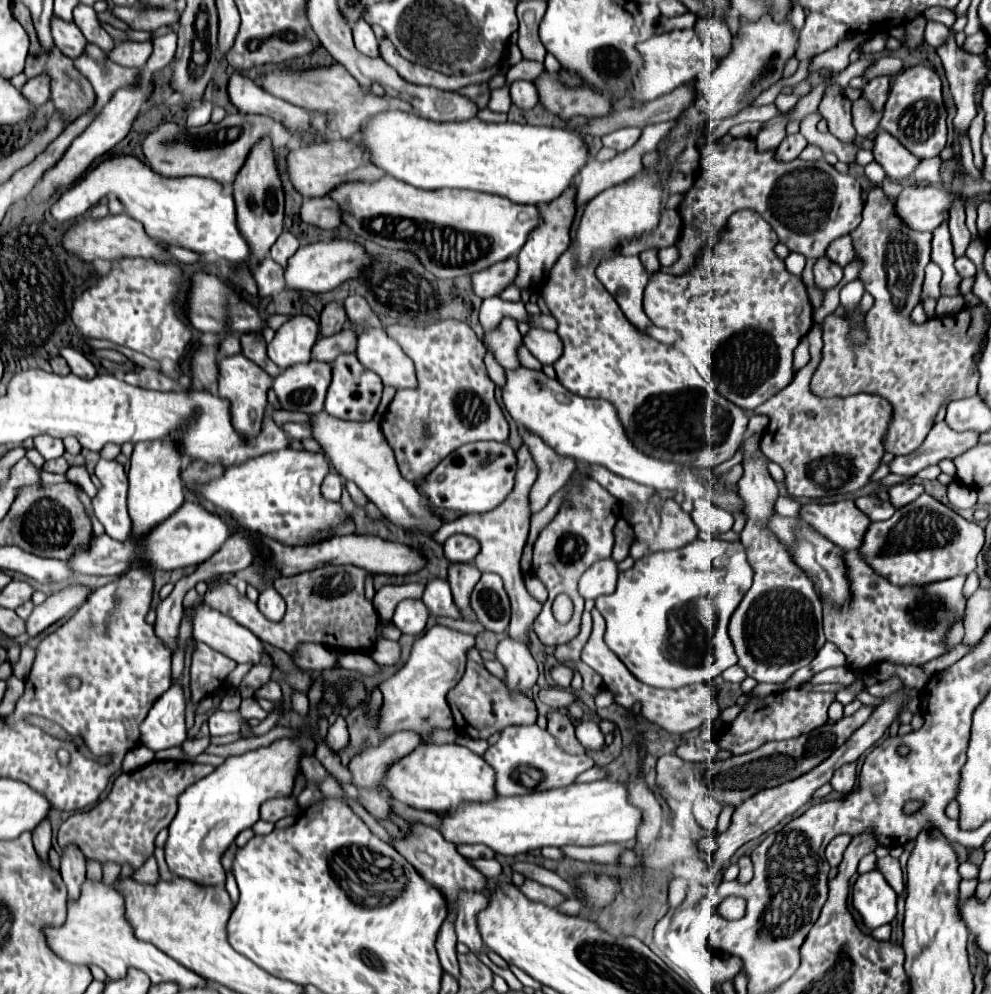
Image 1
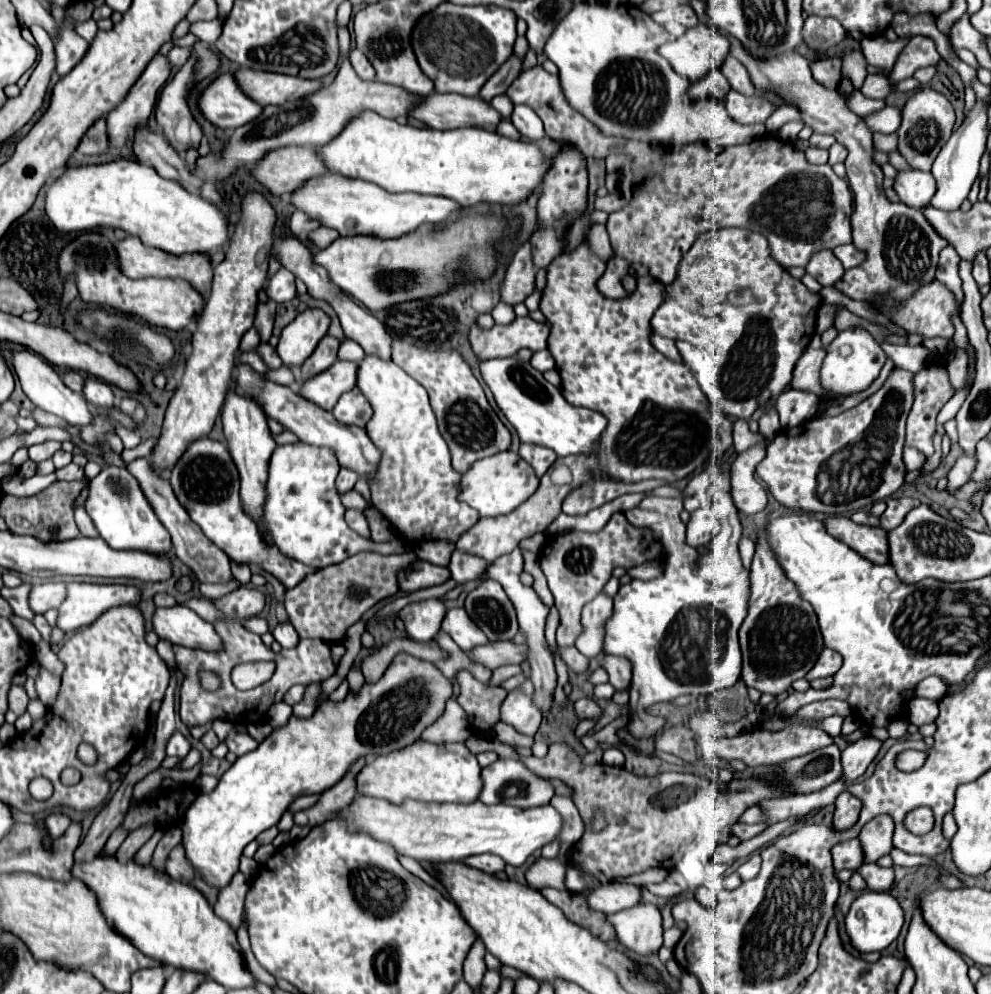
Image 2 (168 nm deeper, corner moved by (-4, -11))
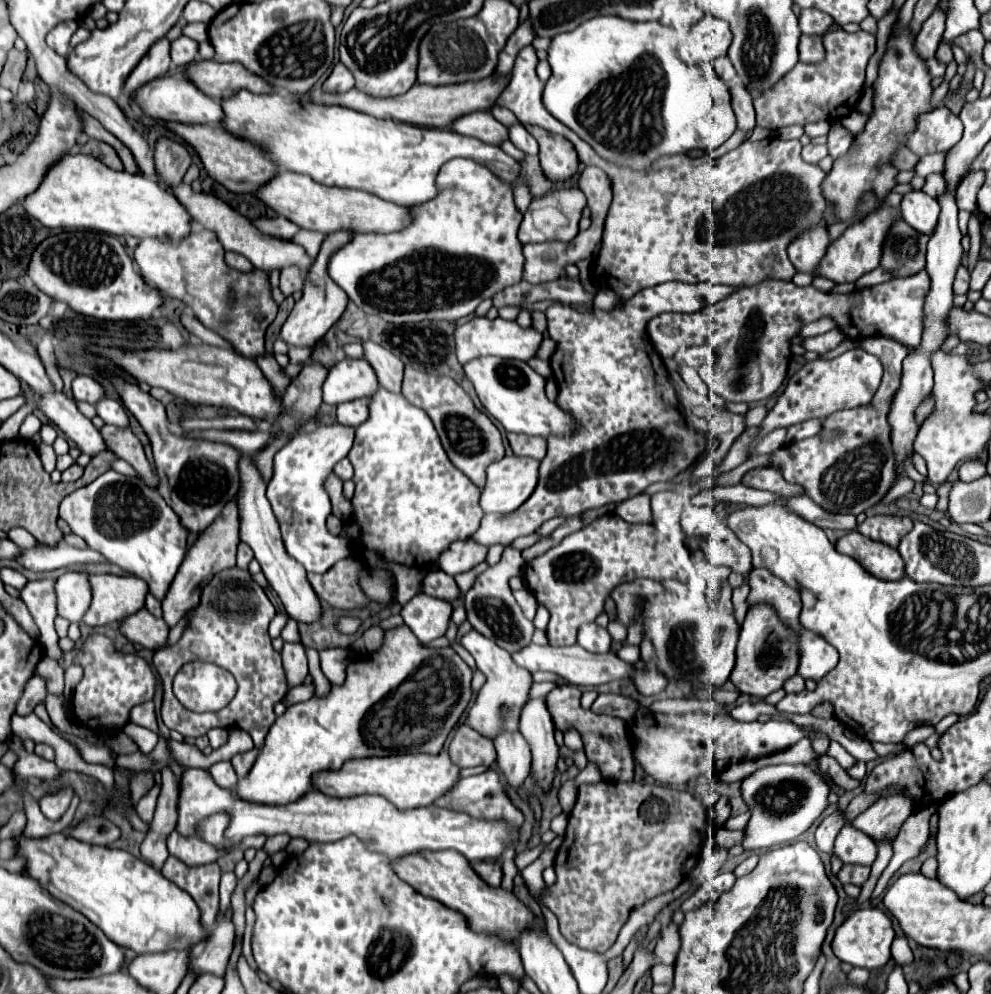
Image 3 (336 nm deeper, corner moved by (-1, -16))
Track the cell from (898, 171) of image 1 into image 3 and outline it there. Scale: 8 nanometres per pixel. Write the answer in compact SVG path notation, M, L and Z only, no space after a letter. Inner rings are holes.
M915 190L905 194L903 202L901 202L901 212L903 212L903 220L915 228L921 234L931 236L935 232L937 226L937 218L939 218L939 202L931 196L927 196L923 190Z

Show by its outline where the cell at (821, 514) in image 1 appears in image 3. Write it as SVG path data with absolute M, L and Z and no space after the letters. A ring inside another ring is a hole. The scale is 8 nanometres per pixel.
M859 532L845 534L835 544L837 552L849 554L857 560L869 574L879 580L901 580L905 576L905 562L899 558L897 550L887 548L885 544L867 540Z

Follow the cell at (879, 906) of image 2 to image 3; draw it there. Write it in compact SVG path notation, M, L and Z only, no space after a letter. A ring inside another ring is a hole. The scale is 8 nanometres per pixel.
M863 908L853 912L835 932L835 938L831 942L831 948L835 956L841 962L847 962L855 968L867 968L867 970L879 970L887 964L891 958L891 942L895 938L891 918L879 910L879 908Z

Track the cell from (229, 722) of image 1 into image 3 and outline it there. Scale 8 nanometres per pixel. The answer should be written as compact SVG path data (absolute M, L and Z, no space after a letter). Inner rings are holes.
M253 748L253 750L249 750L249 752L243 752L243 754L233 756L231 764L233 764L233 768L235 768L235 772L237 772L237 776L239 776L239 778L247 776L247 772L249 772L249 770L251 770L251 766L255 764L257 756L259 756L259 750L257 750L257 748Z

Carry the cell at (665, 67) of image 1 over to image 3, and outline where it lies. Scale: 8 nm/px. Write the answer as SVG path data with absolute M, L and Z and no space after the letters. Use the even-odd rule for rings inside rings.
M705 14L695 26L691 26L687 44L677 50L677 54L685 64L711 62L717 56L727 54L731 40L733 34L729 30L729 24L717 16Z

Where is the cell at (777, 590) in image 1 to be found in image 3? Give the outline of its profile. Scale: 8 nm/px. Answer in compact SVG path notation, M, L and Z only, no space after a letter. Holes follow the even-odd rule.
M751 608L739 632L735 650L735 666L729 676L733 686L747 696L767 698L771 692L783 688L785 680L797 674L799 654L797 636L783 626L783 622L771 612L771 608Z

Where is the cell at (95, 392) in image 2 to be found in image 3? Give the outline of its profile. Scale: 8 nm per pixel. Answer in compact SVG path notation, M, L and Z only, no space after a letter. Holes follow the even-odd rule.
M103 398L97 404L97 414L103 418L105 424L113 424L113 426L119 426L119 428L129 426L129 414L127 414L125 406L121 402L117 402L117 400Z

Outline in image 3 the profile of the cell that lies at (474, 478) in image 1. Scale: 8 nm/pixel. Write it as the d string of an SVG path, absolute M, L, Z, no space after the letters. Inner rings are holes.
M505 456L487 468L487 484L481 490L485 514L517 510L535 490L539 460L529 456Z

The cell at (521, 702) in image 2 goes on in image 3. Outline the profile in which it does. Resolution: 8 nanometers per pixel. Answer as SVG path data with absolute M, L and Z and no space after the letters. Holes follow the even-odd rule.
M505 732L503 736L495 738L493 744L497 750L499 772L505 776L511 788L521 788L531 768L531 752L527 750L527 742L523 742L523 736L519 732Z

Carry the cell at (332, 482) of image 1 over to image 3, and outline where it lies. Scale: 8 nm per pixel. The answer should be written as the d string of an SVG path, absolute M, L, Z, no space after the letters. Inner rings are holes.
M349 458L339 460L339 464L335 464L335 472L339 474L341 480L349 480L349 478L353 478L353 466L351 466Z

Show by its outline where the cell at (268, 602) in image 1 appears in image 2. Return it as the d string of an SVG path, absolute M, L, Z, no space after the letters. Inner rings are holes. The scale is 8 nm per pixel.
M286 621L286 623L278 623L274 629L272 629L272 635L274 635L274 639L284 647L284 649L290 649L290 647L294 647L296 643L298 643L298 633L296 633L296 629Z

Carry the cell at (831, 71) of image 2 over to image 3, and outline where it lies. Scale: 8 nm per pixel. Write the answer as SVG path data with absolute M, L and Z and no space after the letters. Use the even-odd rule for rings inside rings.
M801 34L799 38L799 60L801 62L819 62L823 60L825 52L823 52L823 44L821 44L821 36L807 36Z

